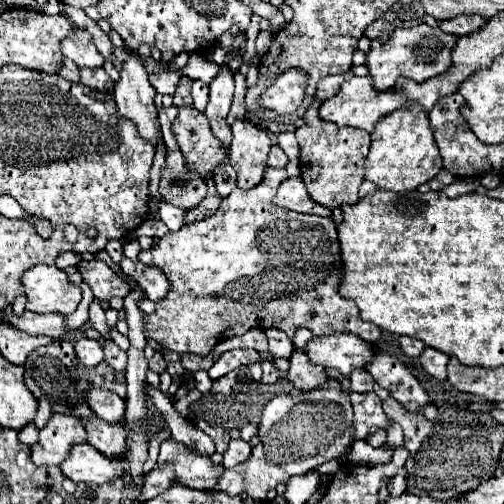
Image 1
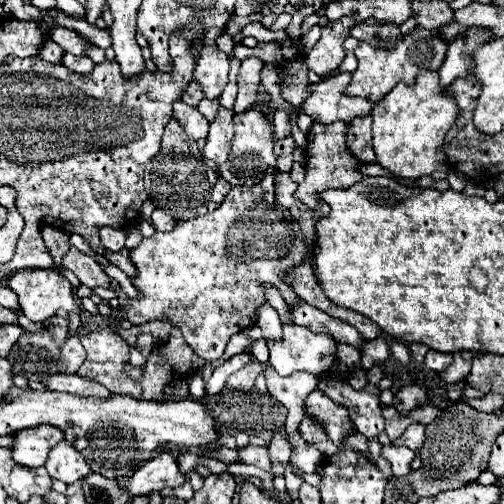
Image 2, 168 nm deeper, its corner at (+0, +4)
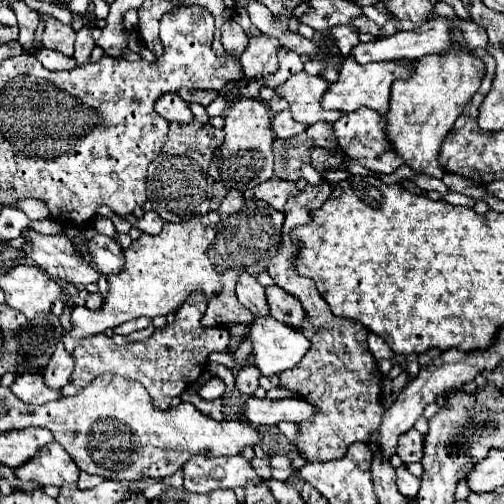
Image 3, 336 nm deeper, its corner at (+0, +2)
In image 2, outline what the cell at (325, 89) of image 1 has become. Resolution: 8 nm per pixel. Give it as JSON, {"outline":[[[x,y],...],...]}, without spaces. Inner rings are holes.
{"outline":[[[308,82],[294,84],[294,86],[286,86],[286,88],[282,88],[282,98],[290,106],[302,106],[302,102],[306,100],[306,94],[308,94],[306,88],[308,88]]]}

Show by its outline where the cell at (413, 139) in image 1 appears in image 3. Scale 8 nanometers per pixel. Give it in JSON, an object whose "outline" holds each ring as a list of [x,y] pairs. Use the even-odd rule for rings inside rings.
{"outline":[[[468,50],[446,52],[440,56],[430,54],[420,58],[408,80],[396,80],[392,84],[390,108],[384,114],[386,138],[392,150],[416,174],[426,174],[432,178],[444,176],[440,166],[440,146],[464,106],[470,102],[472,94],[478,90],[480,70],[484,70],[484,64],[478,58],[472,58],[472,52]]]}

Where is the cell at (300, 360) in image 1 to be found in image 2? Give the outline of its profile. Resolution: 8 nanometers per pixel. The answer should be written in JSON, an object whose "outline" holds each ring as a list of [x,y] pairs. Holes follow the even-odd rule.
{"outline":[[[320,378],[318,388],[344,408],[352,408],[352,422],[360,434],[364,434],[368,440],[378,440],[378,436],[384,432],[384,418],[380,412],[382,390],[376,384],[368,382],[362,390],[354,390],[344,380]]]}

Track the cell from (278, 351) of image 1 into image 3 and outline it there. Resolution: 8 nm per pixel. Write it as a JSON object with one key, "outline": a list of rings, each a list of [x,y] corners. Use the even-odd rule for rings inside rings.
{"outline":[[[242,274],[236,286],[236,296],[238,300],[252,310],[254,320],[258,318],[268,318],[270,316],[270,306],[264,298],[264,288],[258,284],[256,278],[252,278],[250,274]]]}

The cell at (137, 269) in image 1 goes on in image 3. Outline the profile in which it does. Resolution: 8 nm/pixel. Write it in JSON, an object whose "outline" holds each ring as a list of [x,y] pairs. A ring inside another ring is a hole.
{"outline":[[[96,234],[88,240],[88,252],[92,254],[92,262],[100,274],[108,276],[124,270],[124,250],[116,240]]]}

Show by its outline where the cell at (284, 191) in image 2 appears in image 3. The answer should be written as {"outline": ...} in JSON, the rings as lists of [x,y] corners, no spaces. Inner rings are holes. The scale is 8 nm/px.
{"outline":[[[270,178],[262,184],[258,184],[256,188],[250,188],[244,192],[246,198],[258,198],[258,200],[264,200],[268,202],[272,208],[276,210],[282,210],[284,202],[288,200],[288,196],[297,195],[298,190],[296,184],[292,181],[283,180],[280,178]]]}

